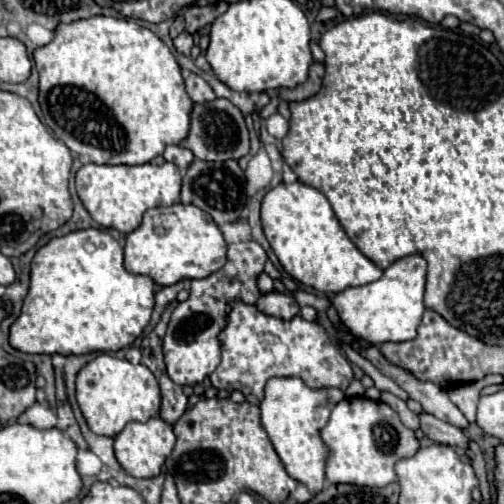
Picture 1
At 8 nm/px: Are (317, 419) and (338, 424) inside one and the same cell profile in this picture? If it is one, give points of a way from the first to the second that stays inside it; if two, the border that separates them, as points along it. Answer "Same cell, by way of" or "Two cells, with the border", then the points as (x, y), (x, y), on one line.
Two cells, with the border (328, 484), (326, 468), (331, 452), (328, 445), (322, 440), (320, 432), (328, 424), (334, 406), (345, 397)

